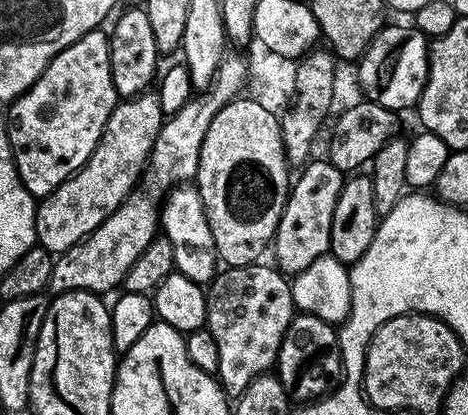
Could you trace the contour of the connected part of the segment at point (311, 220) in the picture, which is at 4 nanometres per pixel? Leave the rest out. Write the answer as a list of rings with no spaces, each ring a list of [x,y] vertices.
[[[330,160],[315,161],[308,161],[298,171],[297,177],[292,181],[285,208],[281,212],[281,220],[277,224],[273,262],[287,276],[294,276],[309,268],[313,260],[324,257],[331,249],[333,208],[337,208],[337,196],[341,196],[345,174]]]

